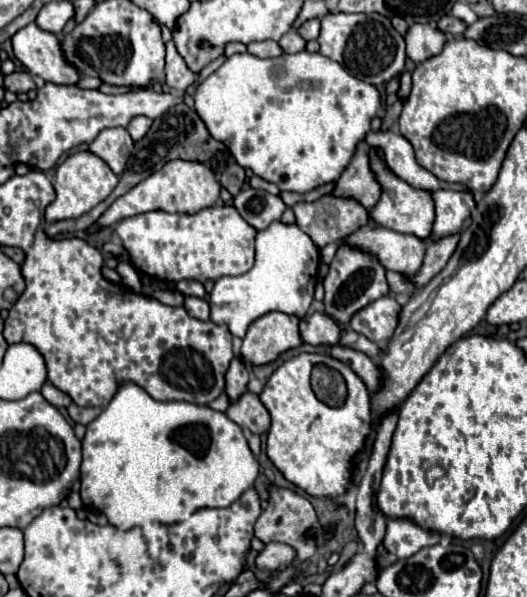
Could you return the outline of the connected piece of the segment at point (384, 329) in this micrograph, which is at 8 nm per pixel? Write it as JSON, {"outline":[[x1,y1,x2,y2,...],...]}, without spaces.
{"outline":[[386,295,370,303,370,307,358,311,358,315,354,315,354,319,350,321,350,327,360,335,368,337,370,341,382,345,394,335,394,329,400,319,400,311,402,305,396,301,396,297]]}

